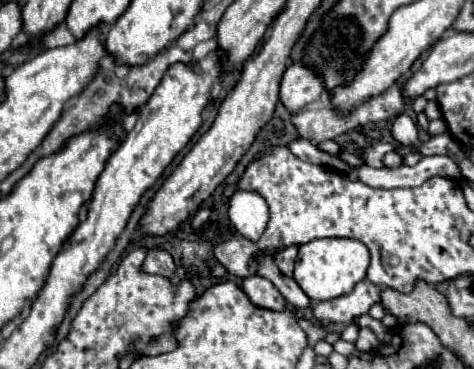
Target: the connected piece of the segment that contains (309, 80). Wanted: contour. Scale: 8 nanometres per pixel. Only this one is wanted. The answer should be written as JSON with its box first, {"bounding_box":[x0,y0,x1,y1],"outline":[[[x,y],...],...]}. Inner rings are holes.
{"bounding_box":[280,62,322,114],"outline":[[[302,62],[290,64],[280,80],[280,102],[292,114],[298,114],[304,106],[318,100],[322,92],[322,80]]]}

